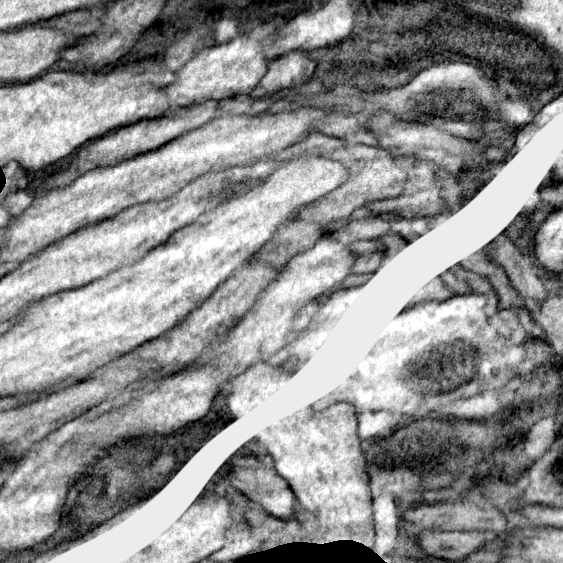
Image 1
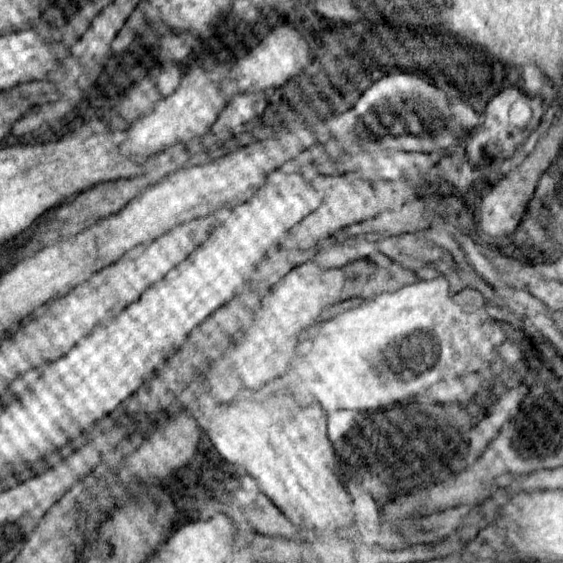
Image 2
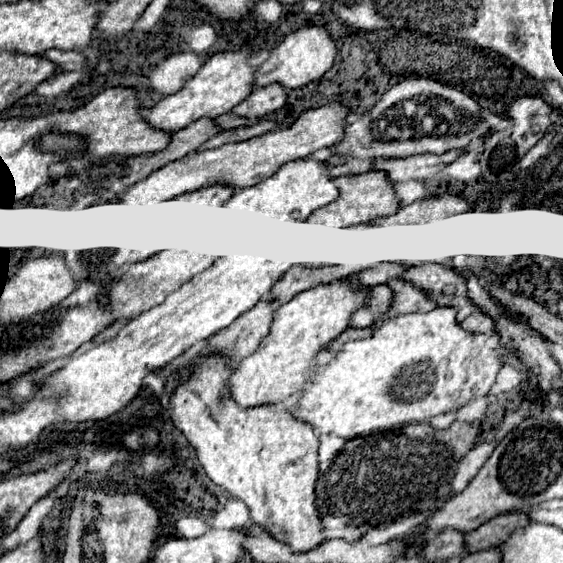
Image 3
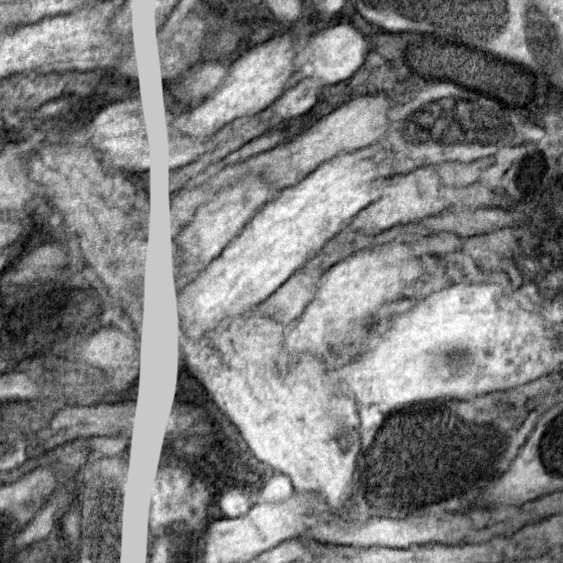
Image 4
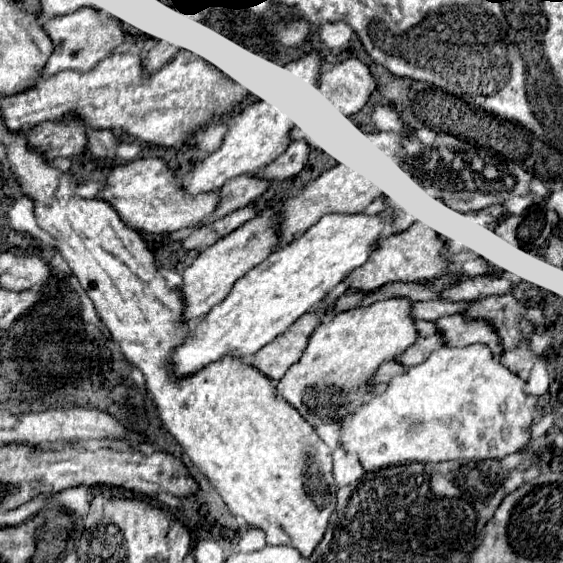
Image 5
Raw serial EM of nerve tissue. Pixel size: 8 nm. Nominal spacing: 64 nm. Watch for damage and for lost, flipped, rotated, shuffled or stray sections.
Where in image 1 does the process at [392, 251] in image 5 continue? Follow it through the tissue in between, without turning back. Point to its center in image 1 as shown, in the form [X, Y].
[373, 176]

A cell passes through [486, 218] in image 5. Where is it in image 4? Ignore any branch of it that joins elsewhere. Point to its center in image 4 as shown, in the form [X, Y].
[450, 174]

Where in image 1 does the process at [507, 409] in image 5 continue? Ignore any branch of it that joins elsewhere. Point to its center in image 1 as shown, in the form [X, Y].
[433, 353]

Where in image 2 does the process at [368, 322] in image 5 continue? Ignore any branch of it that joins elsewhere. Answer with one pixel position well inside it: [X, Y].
[262, 356]

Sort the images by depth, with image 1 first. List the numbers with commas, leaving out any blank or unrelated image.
1, 2, 3, 4, 5

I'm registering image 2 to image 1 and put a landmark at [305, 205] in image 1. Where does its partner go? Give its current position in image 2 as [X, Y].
[271, 243]

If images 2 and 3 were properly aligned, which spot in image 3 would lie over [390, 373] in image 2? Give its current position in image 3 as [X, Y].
[384, 402]

